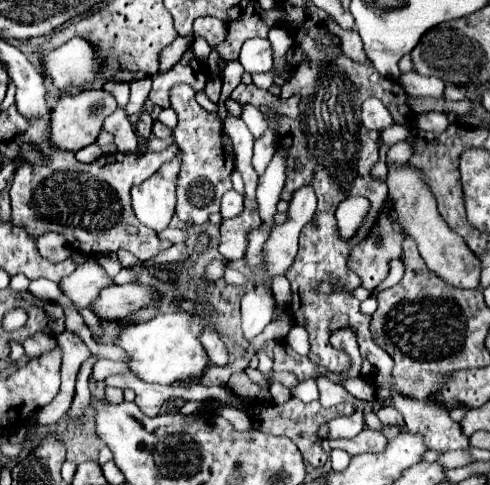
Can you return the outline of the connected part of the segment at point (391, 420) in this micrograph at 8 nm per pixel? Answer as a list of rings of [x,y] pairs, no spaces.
[[[378,408],[376,416],[380,418],[382,424],[400,424],[400,426],[404,426],[404,420],[402,420],[402,416],[396,408]]]

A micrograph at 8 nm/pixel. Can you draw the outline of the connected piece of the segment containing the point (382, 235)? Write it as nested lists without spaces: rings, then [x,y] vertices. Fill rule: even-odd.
[[[390,204],[388,212],[384,212],[376,222],[376,228],[372,228],[372,234],[362,240],[348,258],[348,268],[362,278],[364,288],[374,290],[388,276],[388,262],[400,258],[404,238],[404,230],[400,228],[396,214],[392,214]]]

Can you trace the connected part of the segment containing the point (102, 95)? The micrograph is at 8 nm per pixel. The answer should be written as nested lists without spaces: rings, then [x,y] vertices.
[[[86,90],[74,96],[60,96],[50,108],[50,132],[48,140],[58,150],[78,152],[80,148],[96,142],[104,120],[116,110],[116,100],[106,90]]]

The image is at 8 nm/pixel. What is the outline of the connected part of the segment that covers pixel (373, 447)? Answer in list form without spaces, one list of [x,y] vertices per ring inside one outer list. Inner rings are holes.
[[[362,430],[358,436],[350,438],[350,440],[330,440],[330,446],[332,448],[342,448],[346,450],[348,454],[356,456],[356,454],[364,454],[364,452],[384,452],[388,440],[382,432],[376,432],[376,430]]]

